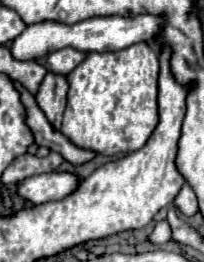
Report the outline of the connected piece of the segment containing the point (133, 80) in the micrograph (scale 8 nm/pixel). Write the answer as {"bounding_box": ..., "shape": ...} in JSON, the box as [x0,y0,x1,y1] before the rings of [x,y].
{"bounding_box":[60,42,158,156],"shape":[[[146,42],[132,44],[118,52],[90,52],[86,60],[66,76],[70,82],[70,90],[60,132],[76,146],[106,156],[142,148],[158,126],[158,72],[158,52]]]}

